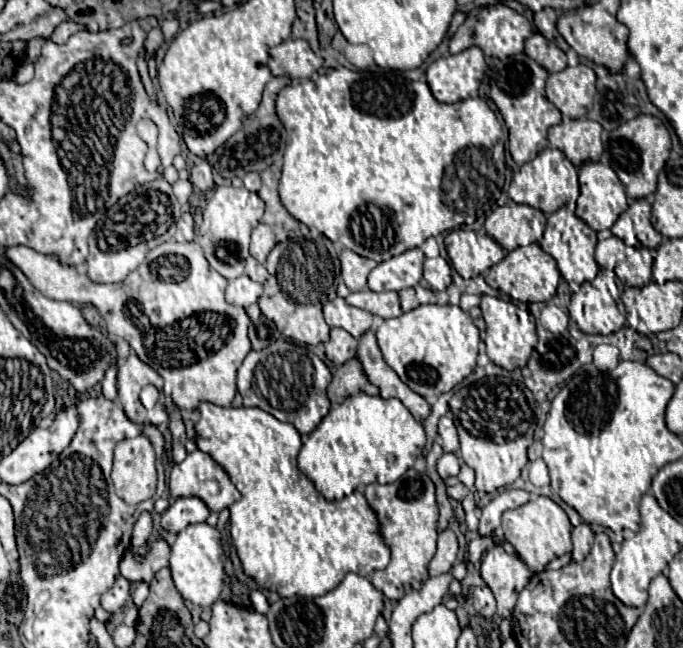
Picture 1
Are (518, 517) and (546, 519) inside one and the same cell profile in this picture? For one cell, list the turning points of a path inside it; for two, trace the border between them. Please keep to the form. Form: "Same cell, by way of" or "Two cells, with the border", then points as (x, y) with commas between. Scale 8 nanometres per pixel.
Same cell, by way of (543, 528)

